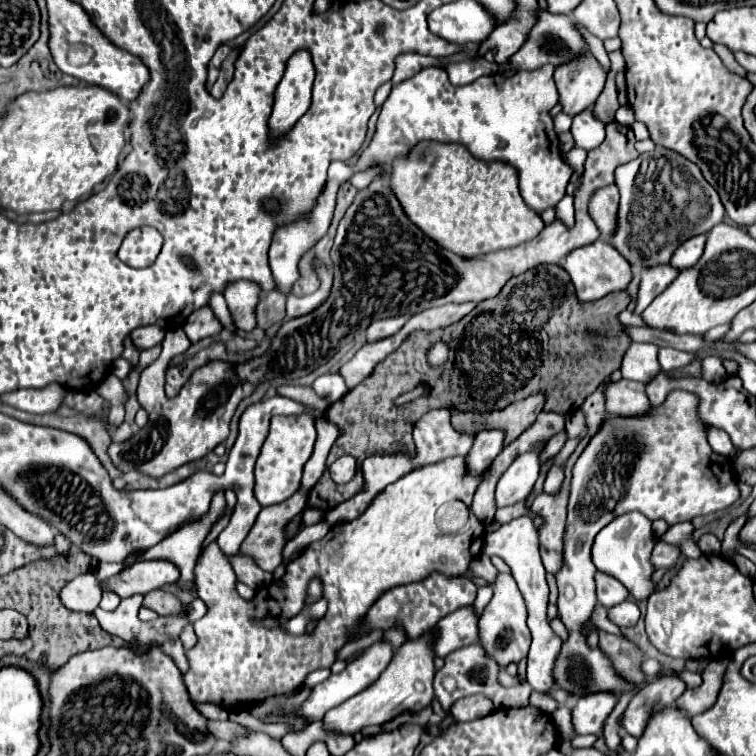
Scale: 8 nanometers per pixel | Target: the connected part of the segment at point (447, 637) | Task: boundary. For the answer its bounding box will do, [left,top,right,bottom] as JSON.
[435,608,479,658]

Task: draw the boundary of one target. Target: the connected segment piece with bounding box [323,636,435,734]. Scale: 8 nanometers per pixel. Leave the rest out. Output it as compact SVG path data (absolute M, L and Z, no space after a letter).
M421 636L421 640L407 640L395 654L385 672L369 686L365 692L349 698L345 704L329 710L323 718L325 728L335 732L355 734L365 726L383 724L395 718L403 710L419 710L429 706L433 698L433 676L435 676L435 656L429 652L429 636Z

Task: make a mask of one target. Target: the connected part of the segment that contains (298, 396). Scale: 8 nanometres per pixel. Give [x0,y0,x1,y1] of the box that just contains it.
[279,386,329,412]

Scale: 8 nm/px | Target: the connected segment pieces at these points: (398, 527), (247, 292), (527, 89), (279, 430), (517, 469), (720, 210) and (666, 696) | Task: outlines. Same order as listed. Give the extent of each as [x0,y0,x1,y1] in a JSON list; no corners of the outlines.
[[185,456,485,710],[223,280,261,330],[353,66,573,214],[255,416,317,506],[495,448,541,508],[609,146,725,268],[623,676,685,738]]

